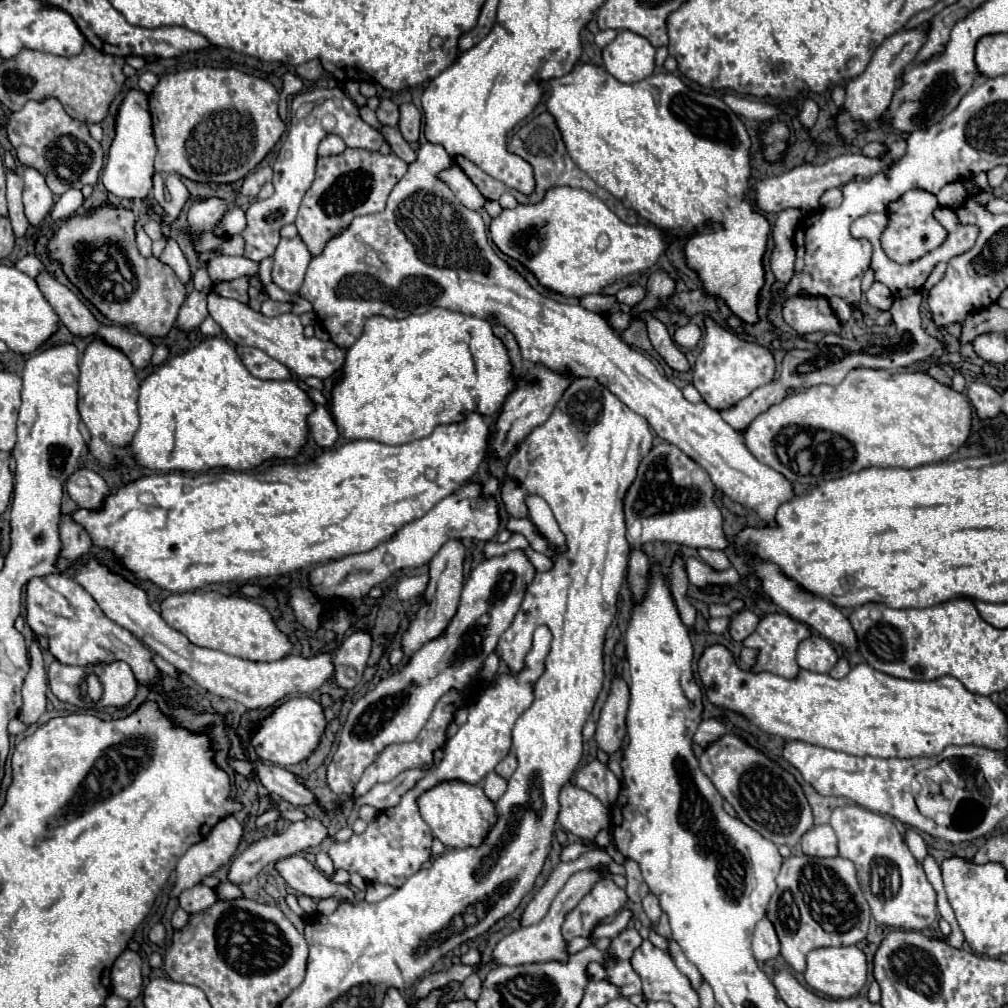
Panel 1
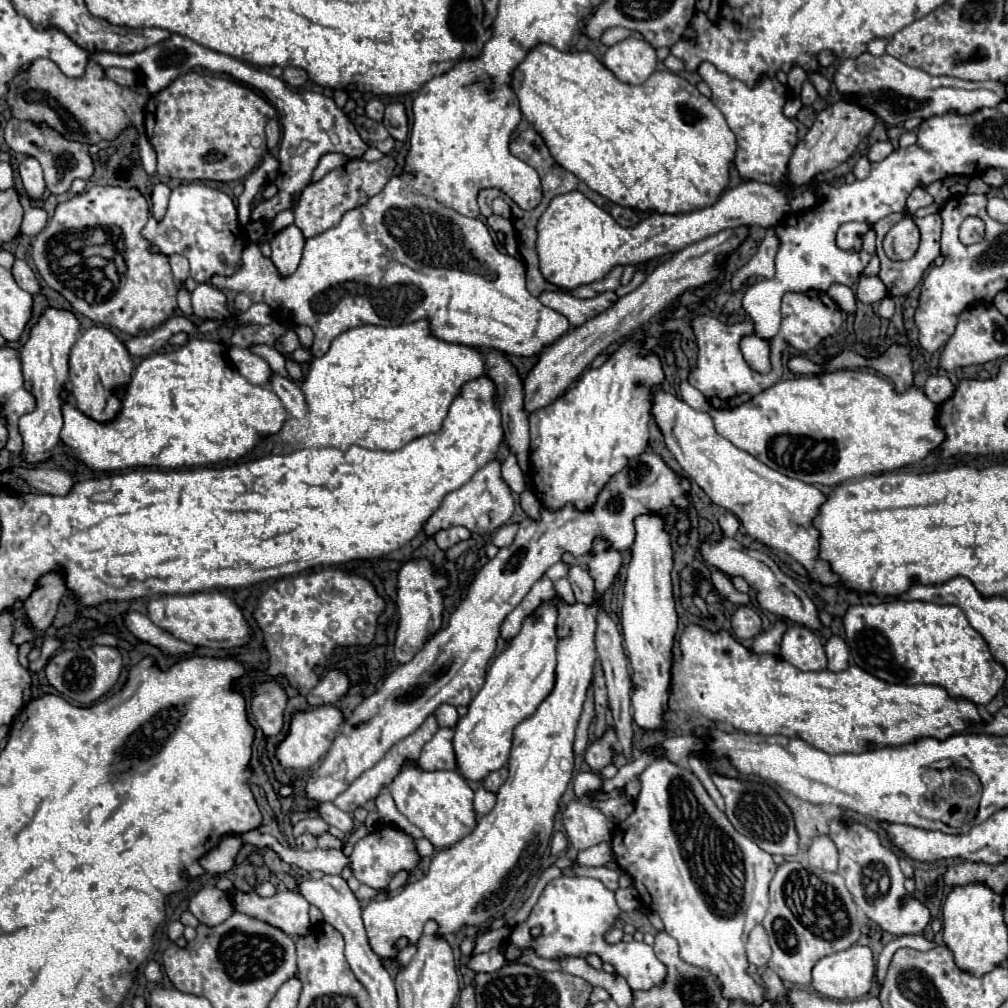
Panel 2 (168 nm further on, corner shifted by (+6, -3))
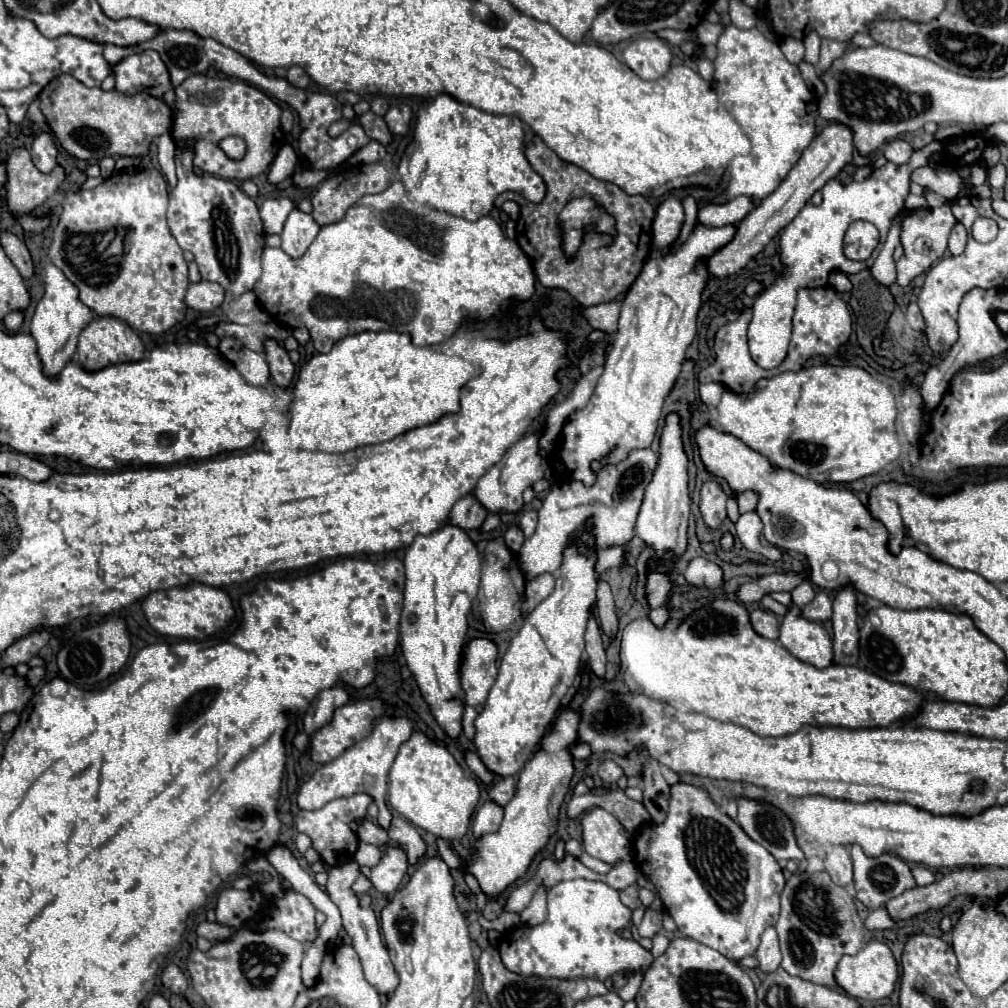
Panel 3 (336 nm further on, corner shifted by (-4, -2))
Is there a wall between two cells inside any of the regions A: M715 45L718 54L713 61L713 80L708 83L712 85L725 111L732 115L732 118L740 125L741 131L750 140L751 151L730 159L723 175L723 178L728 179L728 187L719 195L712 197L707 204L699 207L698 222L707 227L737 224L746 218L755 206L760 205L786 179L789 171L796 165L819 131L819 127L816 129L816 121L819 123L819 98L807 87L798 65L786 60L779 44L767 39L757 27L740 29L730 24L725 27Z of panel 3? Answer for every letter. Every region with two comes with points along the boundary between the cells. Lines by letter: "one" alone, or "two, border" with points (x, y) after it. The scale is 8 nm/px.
A: two, border (707, 204), (721, 204), (736, 196), (745, 195), (755, 205)

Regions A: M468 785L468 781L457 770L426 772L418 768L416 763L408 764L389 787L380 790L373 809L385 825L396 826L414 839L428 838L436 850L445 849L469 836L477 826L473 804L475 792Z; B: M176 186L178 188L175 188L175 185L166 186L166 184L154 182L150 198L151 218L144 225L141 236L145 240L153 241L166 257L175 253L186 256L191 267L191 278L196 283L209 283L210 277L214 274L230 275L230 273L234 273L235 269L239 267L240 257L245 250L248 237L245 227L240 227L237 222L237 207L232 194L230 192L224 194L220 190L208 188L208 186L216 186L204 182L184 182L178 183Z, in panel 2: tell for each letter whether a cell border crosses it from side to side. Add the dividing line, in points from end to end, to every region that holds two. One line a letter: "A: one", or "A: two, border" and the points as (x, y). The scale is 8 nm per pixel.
A: two, border (389, 787), (389, 793), (397, 809), (422, 832), (423, 836)
B: two, border (172, 186), (168, 206), (161, 220), (157, 221), (151, 217)

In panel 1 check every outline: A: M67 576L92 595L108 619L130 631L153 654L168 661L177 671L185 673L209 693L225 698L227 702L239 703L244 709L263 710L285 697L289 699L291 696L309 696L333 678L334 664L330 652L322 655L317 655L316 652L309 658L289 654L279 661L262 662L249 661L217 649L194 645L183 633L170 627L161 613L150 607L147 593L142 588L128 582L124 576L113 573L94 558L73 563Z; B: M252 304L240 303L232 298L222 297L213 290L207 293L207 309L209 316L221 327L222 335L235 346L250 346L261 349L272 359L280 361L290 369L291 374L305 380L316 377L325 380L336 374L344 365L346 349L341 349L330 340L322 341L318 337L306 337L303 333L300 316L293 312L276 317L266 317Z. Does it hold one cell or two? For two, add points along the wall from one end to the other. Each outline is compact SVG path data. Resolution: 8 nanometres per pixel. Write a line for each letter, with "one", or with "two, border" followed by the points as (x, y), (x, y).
A: one
B: one

